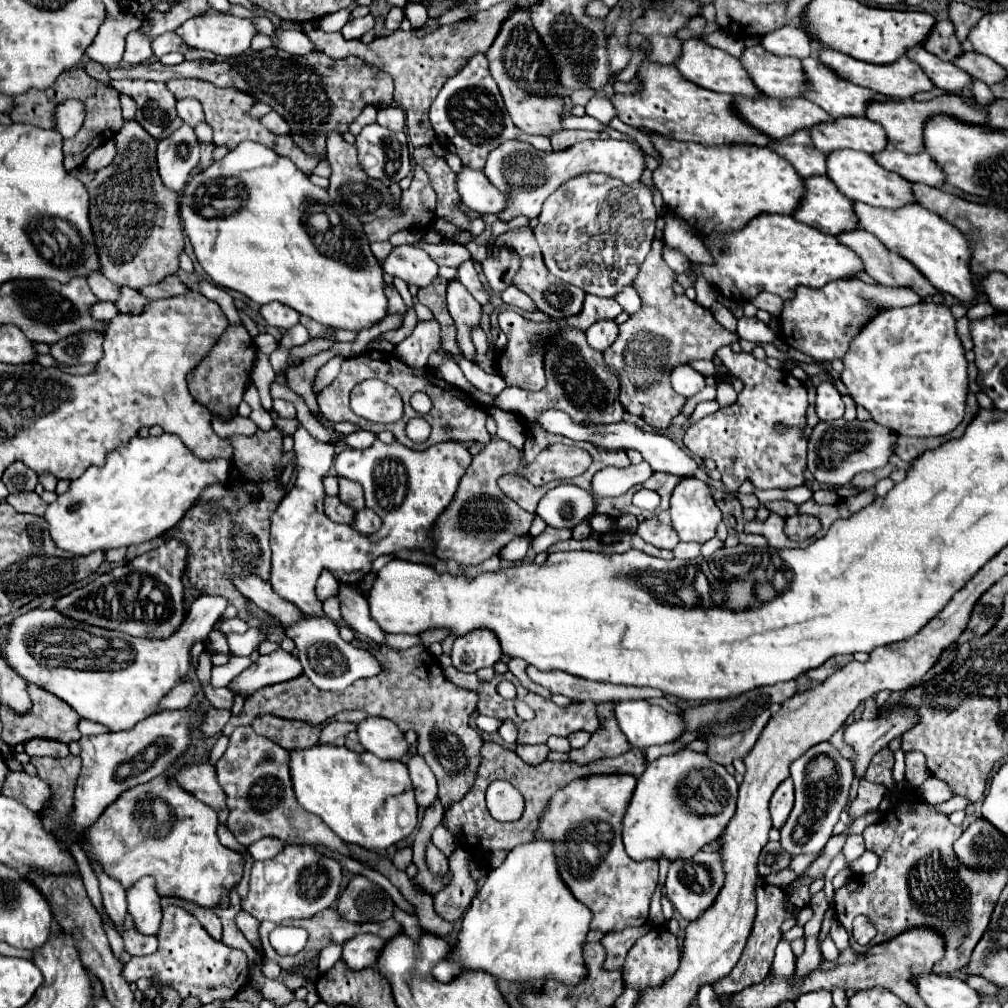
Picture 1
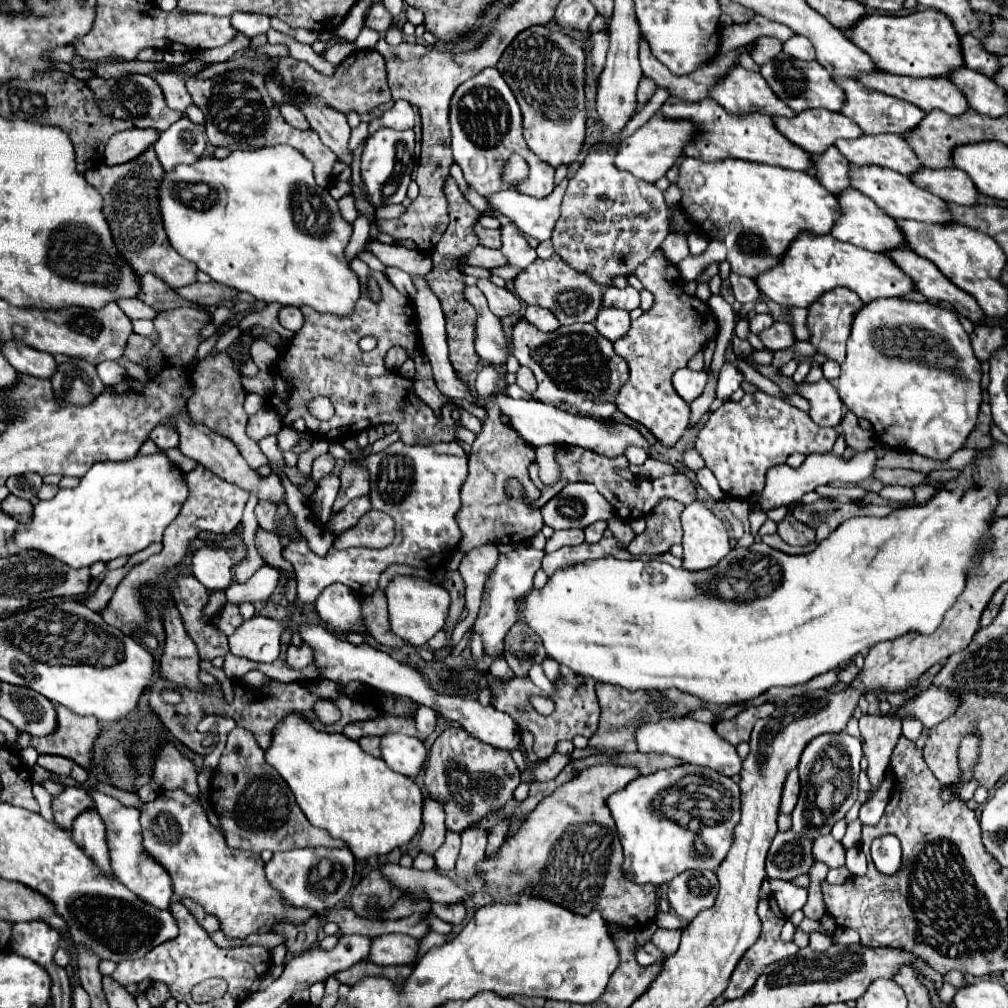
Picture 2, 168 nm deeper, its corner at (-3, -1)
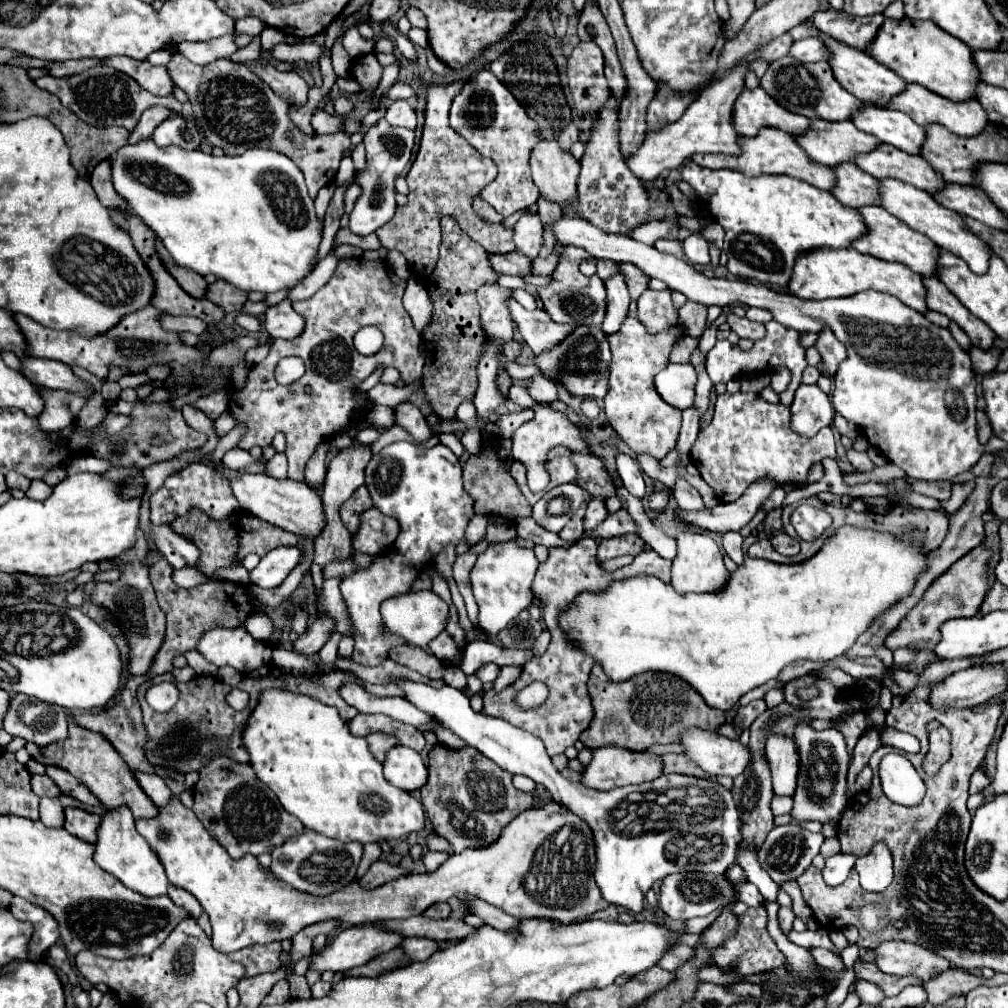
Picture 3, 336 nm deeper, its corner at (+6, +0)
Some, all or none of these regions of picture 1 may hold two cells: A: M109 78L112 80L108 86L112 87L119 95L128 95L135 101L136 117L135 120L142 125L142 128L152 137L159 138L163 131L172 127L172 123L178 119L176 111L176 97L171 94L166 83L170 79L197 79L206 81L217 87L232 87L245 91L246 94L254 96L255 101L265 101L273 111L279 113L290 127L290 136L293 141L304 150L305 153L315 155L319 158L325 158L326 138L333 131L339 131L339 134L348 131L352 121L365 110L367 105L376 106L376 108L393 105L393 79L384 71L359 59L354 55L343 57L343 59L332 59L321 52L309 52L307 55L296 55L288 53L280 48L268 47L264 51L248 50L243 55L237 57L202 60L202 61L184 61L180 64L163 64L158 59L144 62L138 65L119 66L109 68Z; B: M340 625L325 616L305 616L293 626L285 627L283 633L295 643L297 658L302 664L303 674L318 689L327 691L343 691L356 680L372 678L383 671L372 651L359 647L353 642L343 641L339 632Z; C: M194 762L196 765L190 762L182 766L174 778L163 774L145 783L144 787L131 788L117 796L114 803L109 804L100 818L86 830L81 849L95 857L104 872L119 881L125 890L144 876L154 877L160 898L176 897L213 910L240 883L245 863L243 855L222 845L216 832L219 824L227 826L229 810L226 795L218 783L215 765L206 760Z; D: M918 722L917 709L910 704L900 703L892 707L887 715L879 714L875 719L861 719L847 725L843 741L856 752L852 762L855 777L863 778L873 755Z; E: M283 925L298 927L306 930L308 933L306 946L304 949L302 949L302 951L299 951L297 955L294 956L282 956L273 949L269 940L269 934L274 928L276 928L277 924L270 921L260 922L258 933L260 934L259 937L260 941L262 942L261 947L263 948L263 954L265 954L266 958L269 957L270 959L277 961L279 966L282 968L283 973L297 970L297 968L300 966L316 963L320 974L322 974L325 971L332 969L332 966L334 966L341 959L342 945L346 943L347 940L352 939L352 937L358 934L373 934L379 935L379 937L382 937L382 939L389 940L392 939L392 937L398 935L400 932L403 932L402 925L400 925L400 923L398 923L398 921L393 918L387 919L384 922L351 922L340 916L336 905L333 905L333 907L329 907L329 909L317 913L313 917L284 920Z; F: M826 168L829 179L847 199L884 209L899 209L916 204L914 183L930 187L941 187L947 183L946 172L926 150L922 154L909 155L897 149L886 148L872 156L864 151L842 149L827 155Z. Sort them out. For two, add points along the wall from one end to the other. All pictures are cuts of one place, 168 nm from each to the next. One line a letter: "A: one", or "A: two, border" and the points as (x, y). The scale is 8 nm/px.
A: two, border (112, 80), (119, 78), (141, 78), (163, 81), (165, 83)
B: one
C: two, border (174, 777), (185, 790), (215, 811), (219, 823)
D: one
E: two, border (341, 945), (339, 943), (327, 945), (316, 956), (316, 962)
F: two, border (873, 156), (886, 169), (897, 172), (912, 184)

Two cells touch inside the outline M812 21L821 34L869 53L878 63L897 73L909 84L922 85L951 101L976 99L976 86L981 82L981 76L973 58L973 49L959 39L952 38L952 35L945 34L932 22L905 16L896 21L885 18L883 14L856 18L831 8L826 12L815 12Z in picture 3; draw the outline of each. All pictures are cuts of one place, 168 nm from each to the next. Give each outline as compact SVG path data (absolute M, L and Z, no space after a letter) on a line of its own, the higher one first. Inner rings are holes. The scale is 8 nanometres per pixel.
M830 8L826 12L815 12L812 21L821 34L829 35L853 49L867 52L885 22L885 15L856 18Z
M905 16L900 21L885 18L867 53L909 84L922 85L951 101L976 99L976 86L981 82L981 76L973 58L973 49L959 39L952 38L952 35L945 34L932 22Z

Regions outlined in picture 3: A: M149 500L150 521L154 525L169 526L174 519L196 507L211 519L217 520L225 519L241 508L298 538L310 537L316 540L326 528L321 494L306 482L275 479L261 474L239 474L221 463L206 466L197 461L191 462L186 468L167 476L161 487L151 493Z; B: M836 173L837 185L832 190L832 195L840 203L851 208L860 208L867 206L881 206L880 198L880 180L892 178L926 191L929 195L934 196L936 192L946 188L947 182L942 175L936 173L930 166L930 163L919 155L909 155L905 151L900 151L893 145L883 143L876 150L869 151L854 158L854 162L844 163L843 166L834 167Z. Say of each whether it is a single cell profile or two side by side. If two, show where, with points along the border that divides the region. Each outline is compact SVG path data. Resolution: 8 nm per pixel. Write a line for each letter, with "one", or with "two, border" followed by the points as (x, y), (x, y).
A: two, border (213, 466), (215, 470), (220, 470), (226, 476), (233, 496), (240, 507)
B: two, border (852, 162), (866, 172), (879, 180)

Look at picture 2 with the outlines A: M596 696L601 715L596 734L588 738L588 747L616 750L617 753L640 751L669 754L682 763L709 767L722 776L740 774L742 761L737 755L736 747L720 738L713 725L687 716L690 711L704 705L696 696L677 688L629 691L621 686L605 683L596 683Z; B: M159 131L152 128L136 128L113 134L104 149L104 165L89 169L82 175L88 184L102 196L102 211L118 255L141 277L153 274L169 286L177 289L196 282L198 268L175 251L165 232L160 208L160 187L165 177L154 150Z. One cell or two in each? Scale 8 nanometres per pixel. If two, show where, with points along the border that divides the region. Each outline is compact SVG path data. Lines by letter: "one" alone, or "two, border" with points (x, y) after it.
A: two, border (686, 715), (664, 717), (658, 720), (644, 720), (633, 732), (633, 739), (638, 750)
B: two, border (153, 147), (146, 148), (127, 162), (104, 165)

